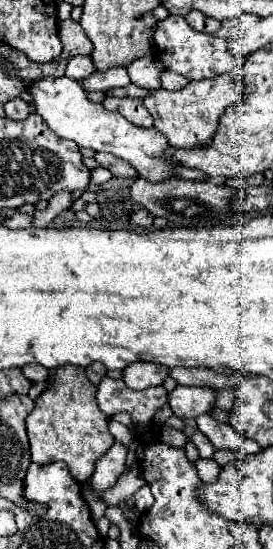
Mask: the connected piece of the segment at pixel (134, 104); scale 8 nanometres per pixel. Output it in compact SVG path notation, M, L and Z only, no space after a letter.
M106 97L102 103L108 111L116 111L120 113L124 119L128 119L130 123L138 125L138 127L152 127L152 117L146 111L146 107L142 105L142 99L116 99L116 97Z

